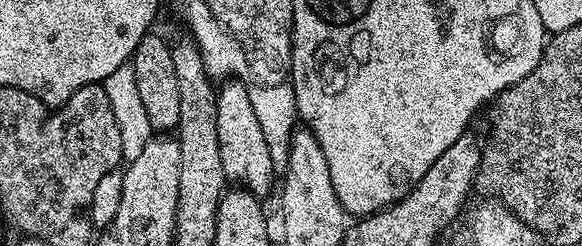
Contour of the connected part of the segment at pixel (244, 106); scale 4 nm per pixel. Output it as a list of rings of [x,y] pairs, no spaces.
[[[228,80],[216,91],[216,123],[218,124],[218,148],[222,156],[222,172],[229,183],[249,190],[251,194],[264,196],[272,186],[272,161],[270,147],[266,145],[266,135],[262,133],[262,124],[258,124],[258,112],[254,112],[254,95],[240,83],[240,80]]]

